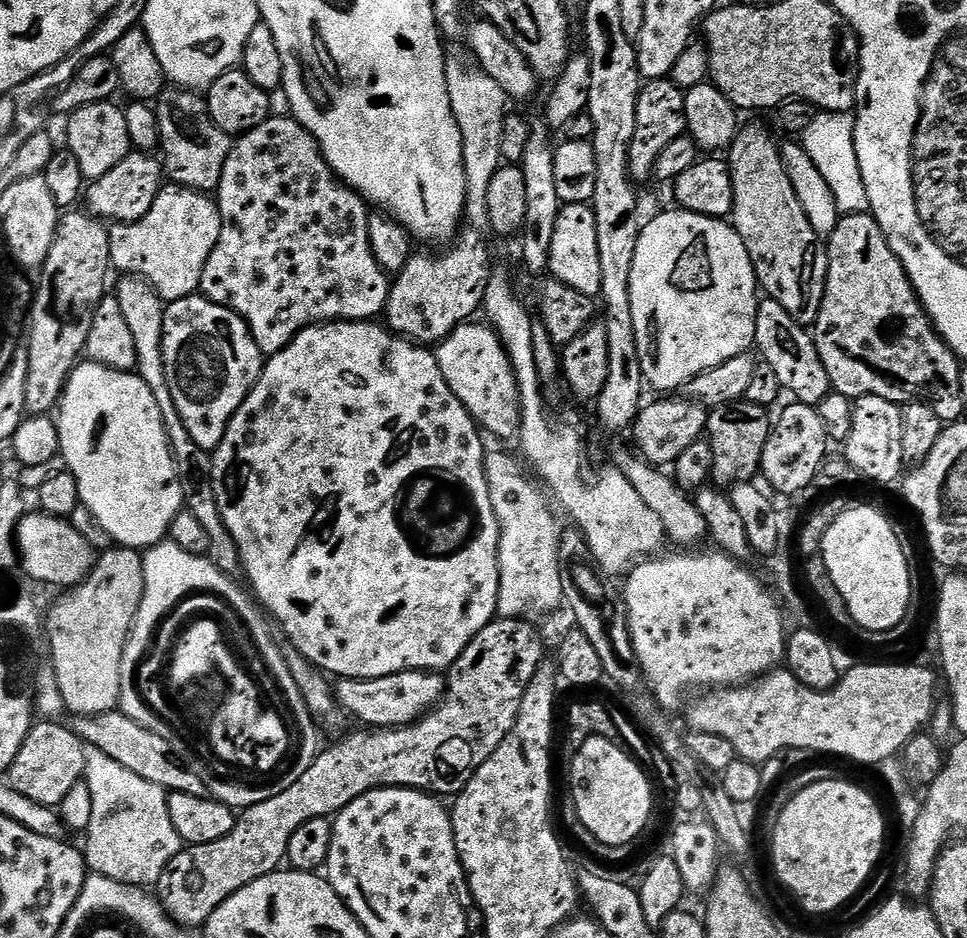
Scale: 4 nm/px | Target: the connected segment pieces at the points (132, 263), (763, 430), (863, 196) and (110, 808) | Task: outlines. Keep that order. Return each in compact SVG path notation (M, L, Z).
M165 183L150 214L138 222L113 223L108 230L112 268L126 276L140 276L165 302L195 296L200 292L202 270L218 242L220 210L211 195Z
M736 400L711 409L708 414L706 439L713 451L711 479L720 486L742 484L753 479L760 472L762 454L772 433L773 417L769 409L754 406L749 400Z
M817 111L816 117L806 126L802 133L802 143L806 154L818 166L822 178L826 178L826 186L834 194L834 202L841 216L868 212L868 195L866 182L862 182L862 170L858 166L858 150L856 149L856 117L852 112Z
M89 744L84 745L83 783L90 790L93 805L86 833L88 841L82 844L87 871L139 888L155 886L162 870L182 847L178 830L170 822L168 793Z

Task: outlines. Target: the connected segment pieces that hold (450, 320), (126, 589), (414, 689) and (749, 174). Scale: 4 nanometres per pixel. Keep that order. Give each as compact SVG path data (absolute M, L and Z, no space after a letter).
M461 231L447 245L445 252L437 256L420 256L413 254L410 262L401 272L395 273L388 290L388 301L382 313L387 327L391 328L398 336L406 336L418 344L435 346L445 340L460 324L471 321L475 312L481 311L486 294L486 286L490 282L494 271L492 265L492 252L488 249L488 240L483 231Z
M104 550L97 555L96 562L92 566L92 573L75 588L69 588L59 593L60 597L56 600L56 605L46 612L46 645L52 651L50 663L56 677L58 678L58 690L62 690L64 707L69 713L78 716L89 716L90 714L102 714L111 712L120 703L120 680L119 667L122 661L123 648L128 643L128 636L131 634L132 623L135 621L135 615L138 614L139 604L144 597L144 562L141 553L136 550Z
M399 672L386 674L386 678L370 678L369 680L337 679L334 684L337 705L345 713L349 712L356 720L361 720L361 725L370 728L401 728L403 724L413 724L425 712L440 703L446 680L440 672Z
M748 124L739 129L732 139L732 147L727 149L728 169L734 182L734 206L730 223L736 233L744 239L750 262L756 271L756 283L765 297L776 300L788 311L794 322L805 326L815 325L820 313L820 303L824 297L824 283L828 273L828 250L823 239L816 235L814 226L806 218L806 210L790 186L790 174L786 174L784 160L780 157L781 145L760 124Z

